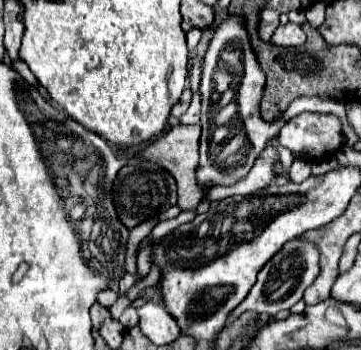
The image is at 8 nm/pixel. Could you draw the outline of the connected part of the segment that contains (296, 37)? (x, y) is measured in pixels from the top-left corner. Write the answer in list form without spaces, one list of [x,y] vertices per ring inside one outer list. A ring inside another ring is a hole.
[[[288,22],[286,26],[278,26],[272,40],[276,46],[302,46],[306,42],[306,34],[298,24]]]

